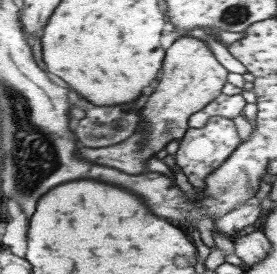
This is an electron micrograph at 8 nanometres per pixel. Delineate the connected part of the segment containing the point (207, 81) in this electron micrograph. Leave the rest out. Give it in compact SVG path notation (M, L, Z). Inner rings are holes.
M184 36L178 37L164 51L162 66L160 69L160 81L158 85L144 99L143 108L138 112L138 121L134 133L130 134L126 140L122 140L118 146L108 146L108 148L80 148L78 154L94 164L104 164L110 168L116 168L126 174L140 174L144 172L146 160L155 156L156 152L162 150L172 140L180 140L188 128L187 120L191 114L202 111L202 108L212 102L220 94L220 89L226 84L227 71L212 56L207 44L199 39Z

